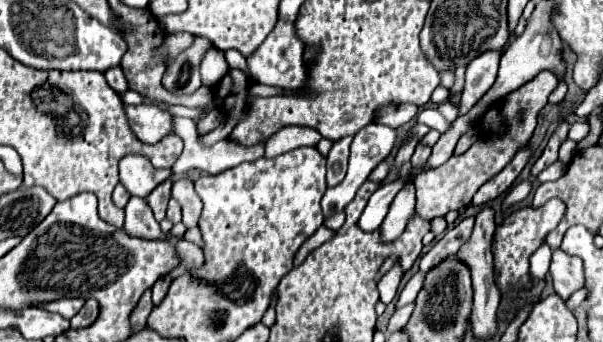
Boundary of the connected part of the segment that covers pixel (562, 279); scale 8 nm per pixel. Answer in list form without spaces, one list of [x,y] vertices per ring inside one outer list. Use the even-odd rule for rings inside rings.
[[[561,248],[553,250],[551,258],[551,276],[555,292],[567,300],[575,290],[583,286],[583,260],[579,256],[571,256]]]

